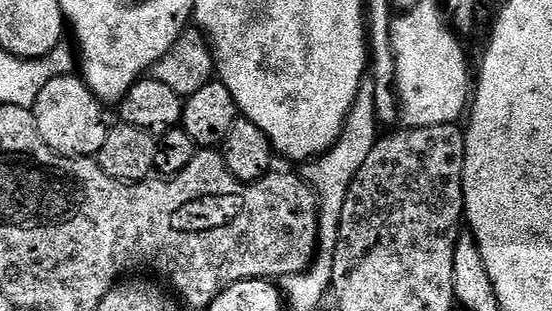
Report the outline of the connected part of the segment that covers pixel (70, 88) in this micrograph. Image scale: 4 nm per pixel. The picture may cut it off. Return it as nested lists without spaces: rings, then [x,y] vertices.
[[[79,74],[54,77],[54,81],[49,81],[42,88],[42,93],[38,93],[38,101],[30,110],[38,125],[38,133],[42,133],[42,141],[46,141],[54,153],[66,159],[99,156],[110,123],[104,120],[105,104],[97,99]]]

